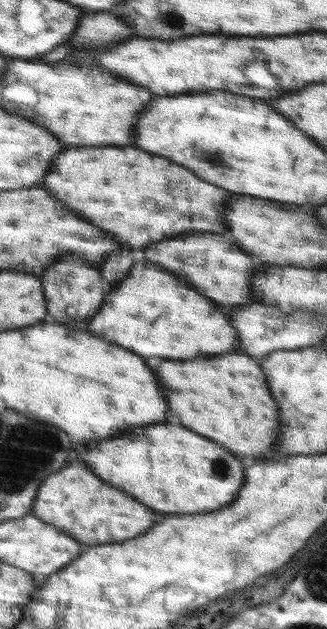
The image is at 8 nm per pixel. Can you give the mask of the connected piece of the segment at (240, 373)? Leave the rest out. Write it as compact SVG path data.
M229 354L229 356L213 356L213 358L197 358L197 360L167 360L157 368L161 376L161 386L165 388L165 398L169 400L171 412L179 416L179 424L191 428L201 436L217 441L223 448L237 455L248 455L258 458L261 454L273 451L279 432L279 406L271 398L269 386L265 382L265 374L257 361L249 355Z

